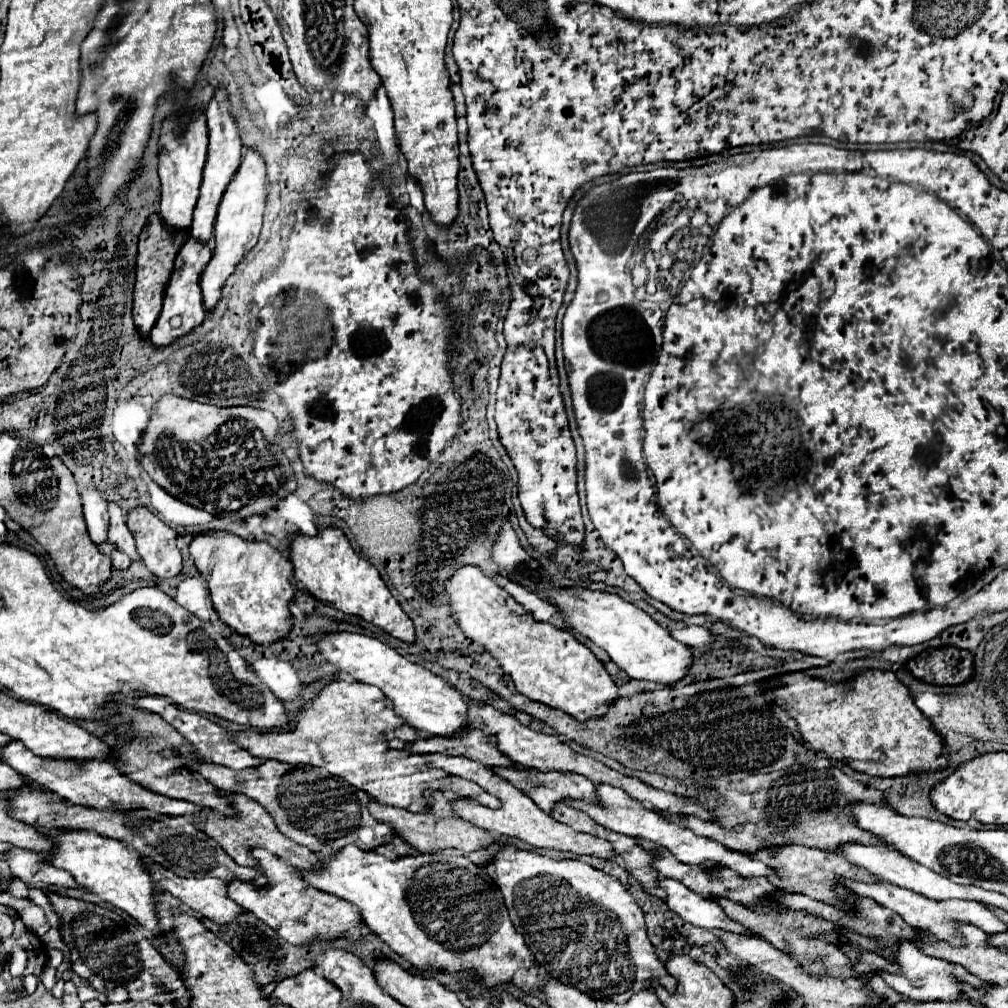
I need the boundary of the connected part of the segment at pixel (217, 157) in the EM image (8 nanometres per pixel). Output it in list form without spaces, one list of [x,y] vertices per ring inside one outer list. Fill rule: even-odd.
[[[223,88],[217,90],[213,100],[207,106],[207,132],[209,132],[209,152],[207,152],[207,164],[203,170],[203,184],[201,184],[201,196],[193,212],[193,224],[191,224],[191,238],[207,244],[213,238],[213,224],[217,216],[219,202],[223,198],[223,192],[227,190],[231,178],[239,170],[241,164],[241,140],[237,134],[237,124],[229,114],[229,100]]]

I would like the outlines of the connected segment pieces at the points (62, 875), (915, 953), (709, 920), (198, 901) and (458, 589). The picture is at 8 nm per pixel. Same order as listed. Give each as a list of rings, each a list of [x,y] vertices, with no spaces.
[[[13,847],[4,853],[6,862],[15,876],[25,884],[47,884],[47,886],[63,886],[63,888],[79,888],[71,874],[55,868],[43,854],[29,852],[23,848]]]
[[[901,942],[895,956],[897,956],[895,964],[899,966],[899,972],[895,972],[895,974],[879,972],[879,976],[883,976],[883,980],[893,990],[897,990],[899,994],[903,994],[911,1000],[971,1000],[963,992],[963,988],[959,988],[955,984],[955,980],[961,978],[961,980],[967,980],[969,984],[983,984],[983,980],[969,974],[961,966],[955,966],[955,964],[949,964],[947,960],[939,960],[939,958],[931,958],[931,956],[923,954],[913,942]]]
[[[661,878],[659,886],[667,892],[667,906],[679,914],[685,922],[705,928],[705,930],[725,930],[725,932],[733,932],[733,934],[751,934],[751,930],[747,930],[743,924],[731,920],[723,908],[707,898],[697,896],[695,892],[691,892],[687,886],[679,884],[677,880],[669,880],[669,878]]]
[[[149,864],[149,866],[151,866],[149,870],[151,870],[153,880],[155,880],[155,884],[157,884],[161,890],[165,890],[165,892],[177,896],[183,904],[187,904],[191,910],[199,912],[203,918],[213,920],[213,922],[217,922],[219,926],[223,926],[223,924],[235,922],[237,916],[243,914],[243,908],[241,908],[239,904],[235,904],[235,902],[227,896],[227,884],[229,884],[229,882],[219,880],[219,878],[209,878],[209,876],[179,878],[177,874],[173,874],[171,870],[167,870],[167,868],[159,866],[159,864]]]
[[[475,566],[459,568],[445,584],[453,614],[467,638],[479,642],[493,654],[501,668],[513,676],[515,688],[533,702],[563,710],[577,722],[603,718],[619,698],[617,686],[595,654],[569,630],[537,622],[501,586]]]

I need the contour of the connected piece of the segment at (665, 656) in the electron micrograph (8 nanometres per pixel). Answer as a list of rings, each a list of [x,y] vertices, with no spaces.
[[[567,588],[567,590],[545,590],[545,594],[551,596],[551,602],[557,606],[559,612],[563,612],[565,620],[571,624],[571,628],[583,636],[587,636],[589,640],[593,640],[599,648],[603,648],[609,658],[627,672],[629,678],[635,680],[651,680],[663,686],[673,686],[679,680],[683,680],[693,664],[693,654],[691,650],[677,642],[665,628],[661,628],[647,612],[643,612],[641,608],[637,608],[631,602],[625,602],[623,598],[619,598],[617,594],[607,594],[607,592],[591,592],[585,588]]]

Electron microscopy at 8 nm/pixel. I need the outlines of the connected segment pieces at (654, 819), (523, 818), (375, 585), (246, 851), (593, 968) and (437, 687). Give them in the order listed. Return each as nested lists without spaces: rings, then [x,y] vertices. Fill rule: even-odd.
[[[599,784],[597,786],[597,796],[601,800],[599,804],[585,804],[581,800],[567,800],[565,804],[577,810],[583,810],[585,814],[589,814],[595,822],[603,824],[605,828],[619,832],[619,834],[627,834],[627,836],[635,836],[635,838],[643,838],[649,842],[655,842],[657,846],[667,848],[679,862],[683,864],[713,864],[713,866],[727,866],[733,868],[741,878],[757,878],[757,876],[773,876],[775,870],[771,870],[771,866],[757,862],[753,858],[749,858],[747,854],[741,852],[733,852],[729,848],[725,848],[723,844],[705,838],[705,836],[697,836],[695,832],[691,832],[687,826],[679,826],[669,822],[669,818],[653,808],[645,808],[639,800],[633,800],[631,796],[627,796],[621,788],[613,788],[607,784]]]
[[[429,754],[429,756],[423,756],[431,766],[435,768],[441,768],[453,776],[459,776],[459,778],[467,778],[467,780],[473,780],[475,784],[479,784],[485,792],[497,796],[503,806],[497,808],[497,810],[491,810],[491,808],[485,808],[481,804],[477,804],[475,800],[469,800],[469,798],[461,798],[457,800],[453,806],[455,806],[455,812],[457,816],[461,816],[463,820],[483,828],[483,830],[489,830],[489,832],[497,832],[501,836],[515,836],[535,848],[547,848],[547,850],[557,850],[557,852],[569,852],[573,856],[597,856],[597,858],[603,858],[603,860],[611,860],[615,856],[615,850],[611,846],[611,842],[607,840],[601,840],[597,836],[591,836],[591,834],[581,834],[581,832],[575,832],[571,826],[567,824],[561,824],[557,822],[555,818],[551,818],[549,814],[541,812],[541,808],[529,798],[525,796],[523,792],[519,792],[511,782],[503,780],[499,774],[491,772],[487,766],[483,766],[481,762],[473,762],[469,758],[451,758],[451,756],[441,756],[441,754]]]
[[[325,528],[317,536],[295,536],[291,540],[291,562],[295,572],[295,584],[299,590],[309,592],[321,602],[329,602],[333,608],[359,616],[379,628],[383,628],[393,638],[403,642],[415,642],[415,626],[411,618],[401,610],[399,602],[391,596],[389,588],[381,580],[377,568],[363,560],[345,534],[339,528]]]
[[[227,794],[227,796],[229,796],[229,800],[233,802],[233,806],[237,808],[239,814],[233,816],[233,818],[231,818],[231,816],[229,816],[229,818],[221,818],[221,816],[217,816],[213,810],[205,808],[205,812],[201,814],[201,820],[197,822],[197,828],[201,828],[203,832],[207,832],[211,838],[215,838],[215,840],[223,846],[223,850],[225,850],[239,866],[253,866],[253,868],[257,868],[255,858],[251,856],[251,850],[253,850],[253,848],[265,848],[265,850],[269,850],[271,854],[275,854],[275,856],[287,860],[291,866],[295,866],[295,868],[299,868],[299,870],[313,870],[313,868],[319,868],[319,866],[321,866],[321,858],[317,858],[311,850],[307,850],[307,848],[295,844],[293,840],[289,840],[287,836],[283,836],[283,834],[277,830],[273,818],[265,812],[263,806],[259,806],[257,802],[253,802],[251,798],[241,796],[241,794]]]
[[[513,846],[501,848],[489,868],[497,874],[495,884],[499,884],[505,896],[515,930],[525,938],[527,946],[535,954],[537,964],[551,978],[567,986],[575,986],[593,998],[599,998],[599,992],[607,988],[617,988],[617,992],[633,992],[637,990],[637,982],[639,990],[647,990],[655,982],[667,992],[675,994],[675,978],[665,970],[665,964],[659,962],[655,948],[649,942],[643,910],[627,892],[627,888],[619,884],[619,880],[595,870],[583,860],[551,860],[535,850],[517,850]]]
[[[335,632],[325,634],[317,646],[323,658],[339,670],[355,676],[359,682],[367,682],[381,688],[383,694],[395,704],[395,712],[403,716],[403,720],[407,720],[407,724],[417,728],[421,734],[459,736],[467,728],[469,706],[465,702],[465,696],[447,680],[419,664],[409,662],[387,644],[363,634]]]

